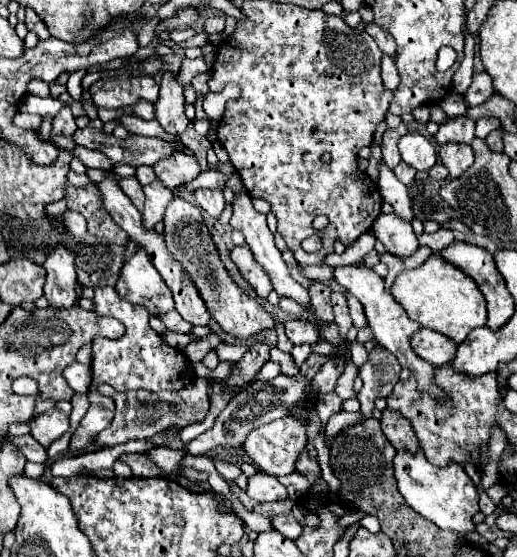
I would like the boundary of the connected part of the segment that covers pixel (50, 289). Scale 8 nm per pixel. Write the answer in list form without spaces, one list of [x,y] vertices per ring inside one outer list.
[[[59,246],[43,264],[47,270],[45,298],[53,308],[71,308],[77,302],[77,274],[73,266],[73,254]]]

